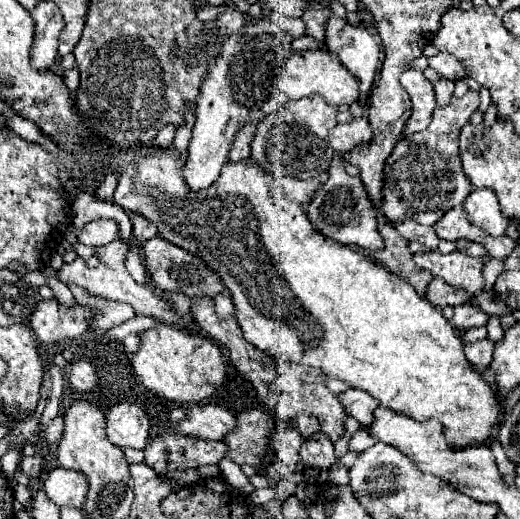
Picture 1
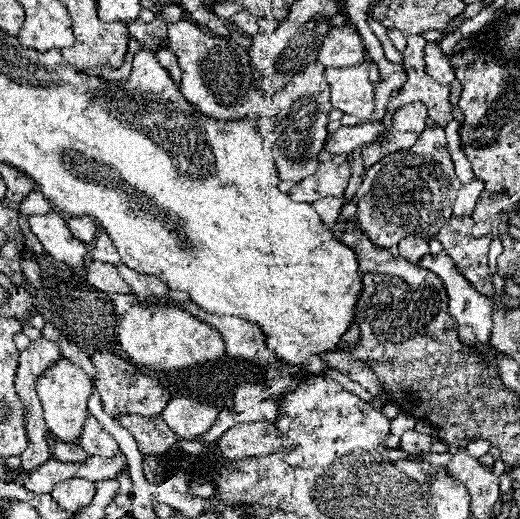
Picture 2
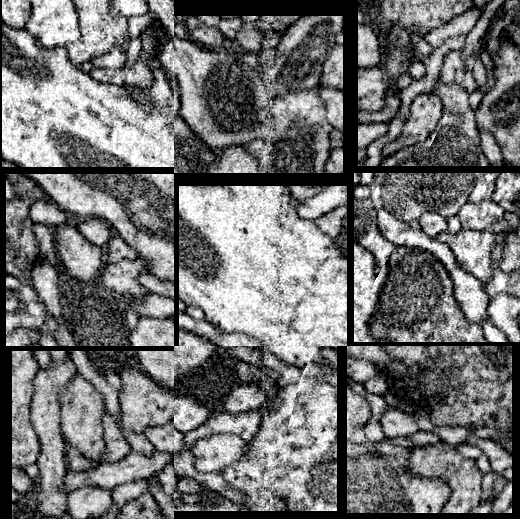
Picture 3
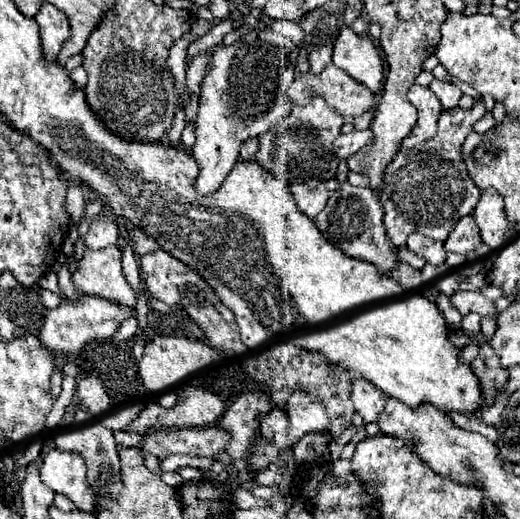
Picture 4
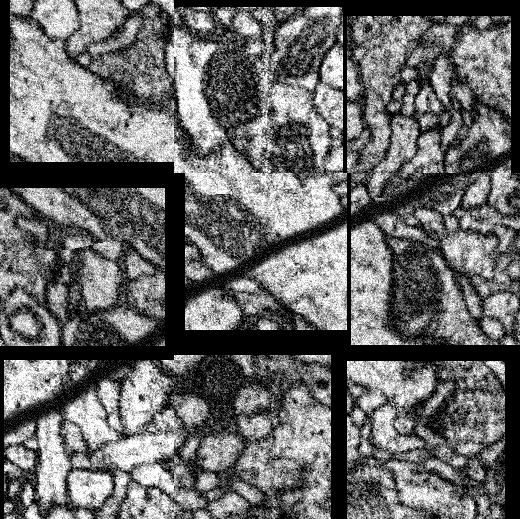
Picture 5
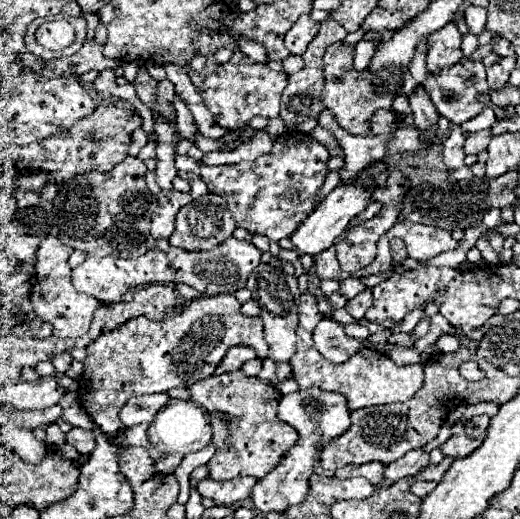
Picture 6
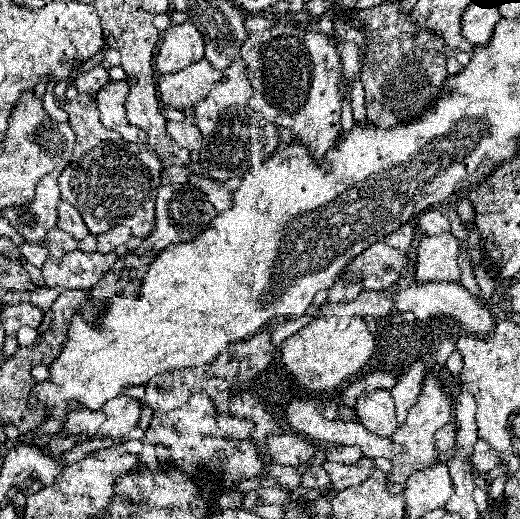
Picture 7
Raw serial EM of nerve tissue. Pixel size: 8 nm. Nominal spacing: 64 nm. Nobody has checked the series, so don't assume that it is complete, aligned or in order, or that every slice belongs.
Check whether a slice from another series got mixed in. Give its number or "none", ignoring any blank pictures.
6

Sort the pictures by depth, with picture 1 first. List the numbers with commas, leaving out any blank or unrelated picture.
1, 4, 7, 5, 3, 2

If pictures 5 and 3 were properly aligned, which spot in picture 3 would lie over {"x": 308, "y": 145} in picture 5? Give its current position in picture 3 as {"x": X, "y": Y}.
{"x": 309, "y": 148}

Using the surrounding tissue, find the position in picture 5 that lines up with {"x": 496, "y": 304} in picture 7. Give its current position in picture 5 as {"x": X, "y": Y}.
{"x": 52, "y": 336}

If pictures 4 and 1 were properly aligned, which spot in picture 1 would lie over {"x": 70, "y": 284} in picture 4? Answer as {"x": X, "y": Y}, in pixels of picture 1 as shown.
{"x": 66, "y": 275}

